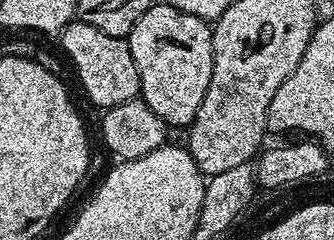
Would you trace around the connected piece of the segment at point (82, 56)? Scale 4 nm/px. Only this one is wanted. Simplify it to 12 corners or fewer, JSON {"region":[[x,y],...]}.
{"region":[[78,20],[63,50],[93,105],[140,97],[126,38]]}

